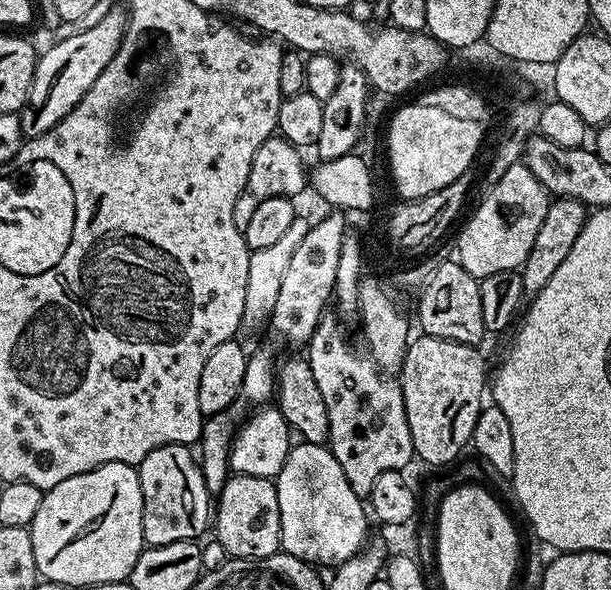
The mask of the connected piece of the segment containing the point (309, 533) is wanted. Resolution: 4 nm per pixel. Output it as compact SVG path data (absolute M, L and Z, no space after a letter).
M306 441L292 447L291 452L287 454L285 465L279 470L275 479L275 488L281 509L279 546L286 554L297 557L306 563L318 565L320 568L334 569L363 550L365 540L368 538L368 508L365 506L364 500L363 503L359 500L360 492L349 485L337 457L333 457L333 453L326 446Z

